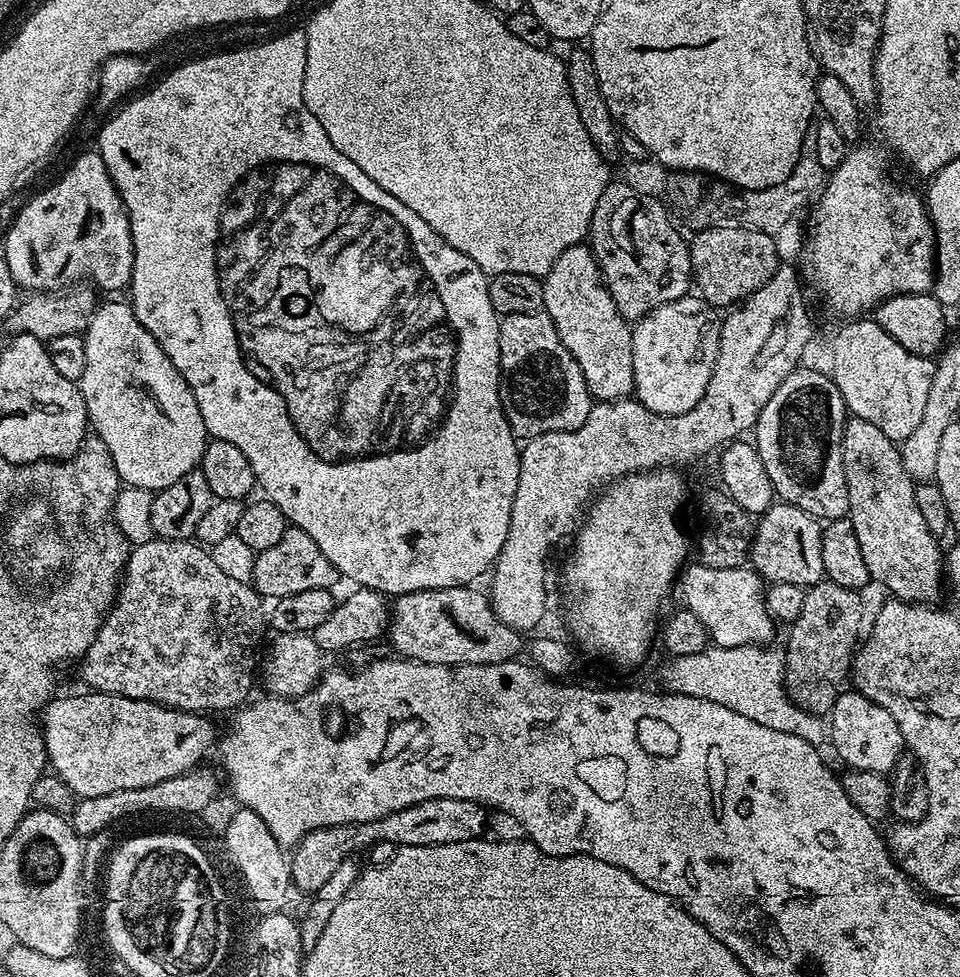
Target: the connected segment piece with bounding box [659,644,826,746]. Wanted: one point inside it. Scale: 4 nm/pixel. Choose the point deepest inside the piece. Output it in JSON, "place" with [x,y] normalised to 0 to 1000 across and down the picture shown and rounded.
{"place":[781,695]}

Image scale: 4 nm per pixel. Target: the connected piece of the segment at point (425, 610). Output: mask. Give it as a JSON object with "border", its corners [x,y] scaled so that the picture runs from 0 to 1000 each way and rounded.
{"border":[[[473,600],[472,602],[453,602],[452,604],[435,604],[434,606],[424,606],[423,608],[419,608],[418,610],[411,611],[407,615],[406,618],[406,638],[404,641],[404,646],[402,648],[403,654],[408,654],[408,659],[414,663],[416,670],[420,672],[422,676],[433,676],[436,680],[514,680],[515,678],[527,678],[528,676],[536,676],[539,672],[543,670],[544,667],[544,659],[542,663],[542,655],[544,655],[543,648],[538,647],[531,641],[527,641],[527,637],[523,637],[518,631],[515,628],[515,624],[513,623],[509,611],[505,609],[505,607],[499,606],[498,604],[490,604],[486,600]]]}

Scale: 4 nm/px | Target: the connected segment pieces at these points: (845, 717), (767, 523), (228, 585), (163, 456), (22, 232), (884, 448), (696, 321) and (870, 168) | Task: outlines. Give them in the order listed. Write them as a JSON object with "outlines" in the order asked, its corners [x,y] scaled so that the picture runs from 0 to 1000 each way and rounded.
{"outlines":[[[[878,708],[873,719],[869,719],[865,736],[865,762],[867,757],[868,768],[883,781],[884,787],[925,792],[944,768],[938,741],[931,739],[927,727],[919,727],[915,719],[906,719],[906,714],[896,708]]],[[[805,515],[786,533],[781,577],[800,596],[823,596],[835,603],[854,597],[859,593],[855,533],[826,516]]],[[[160,551],[134,564],[121,616],[109,631],[94,665],[82,677],[83,692],[95,707],[115,712],[154,716],[188,729],[241,730],[259,715],[263,687],[266,689],[269,684],[267,662],[275,651],[275,643],[277,647],[276,611],[261,597],[234,588],[214,558],[203,552]]],[[[105,310],[86,341],[90,375],[81,390],[95,441],[115,461],[126,492],[159,506],[201,482],[218,452],[202,403],[169,354],[142,328],[136,310]]],[[[96,154],[96,156],[88,156],[75,169],[71,172],[71,177],[68,178],[64,184],[58,184],[51,190],[47,197],[42,197],[21,218],[17,221],[17,226],[8,233],[8,238],[4,242],[4,258],[2,258],[2,265],[6,268],[6,272],[10,272],[10,280],[15,285],[18,296],[28,298],[33,301],[63,301],[68,297],[74,296],[76,293],[83,293],[86,287],[93,287],[105,300],[121,299],[124,295],[132,296],[138,289],[138,277],[140,276],[140,248],[135,240],[135,227],[133,220],[129,214],[127,203],[123,199],[123,194],[119,190],[119,186],[115,182],[115,178],[110,174],[110,170],[106,166],[103,155]]],[[[884,425],[879,431],[877,473],[885,518],[882,531],[894,547],[902,583],[930,613],[970,619],[983,601],[983,567],[956,521],[953,492],[940,477],[934,451],[923,448],[915,436]]],[[[718,301],[661,329],[658,337],[661,408],[681,424],[715,424],[735,403],[748,366],[750,328],[747,316],[728,302]]],[[[889,150],[876,168],[866,173],[849,209],[846,230],[838,246],[835,287],[845,298],[847,295],[858,306],[865,318],[883,323],[879,325],[892,325],[907,320],[920,307],[926,307],[929,303],[972,298],[975,289],[975,236],[971,234],[964,206],[959,198],[957,201],[932,188],[921,177],[920,170],[913,168],[910,153]]]]}

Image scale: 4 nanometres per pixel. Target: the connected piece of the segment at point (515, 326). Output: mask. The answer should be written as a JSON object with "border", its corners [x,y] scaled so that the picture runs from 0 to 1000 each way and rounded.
{"border":[[[571,320],[535,321],[521,333],[521,414],[540,448],[553,448],[581,440],[602,440],[617,423],[619,410],[598,371],[598,362],[585,354]]]}

